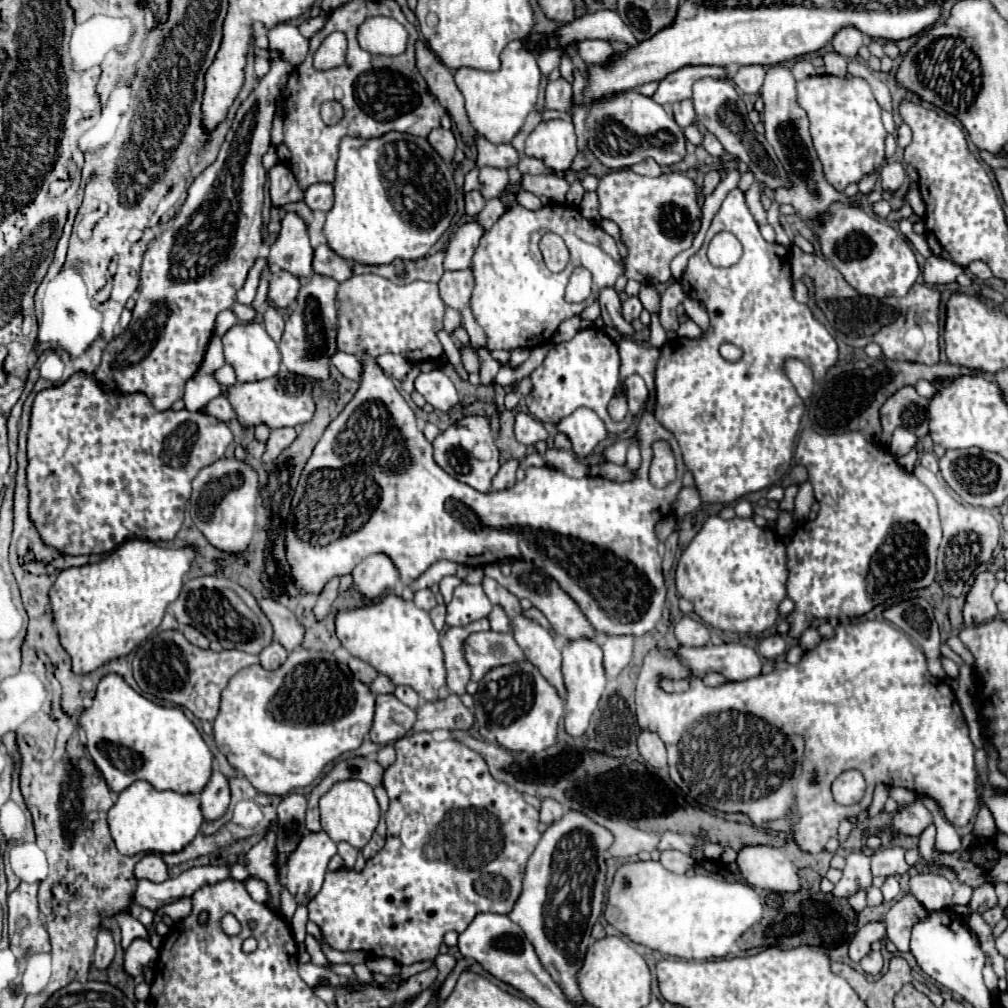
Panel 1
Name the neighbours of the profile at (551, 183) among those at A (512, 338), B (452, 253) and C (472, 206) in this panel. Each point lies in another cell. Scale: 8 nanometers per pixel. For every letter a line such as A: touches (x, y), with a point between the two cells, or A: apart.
A: touches (558, 203)
B: apart
C: apart

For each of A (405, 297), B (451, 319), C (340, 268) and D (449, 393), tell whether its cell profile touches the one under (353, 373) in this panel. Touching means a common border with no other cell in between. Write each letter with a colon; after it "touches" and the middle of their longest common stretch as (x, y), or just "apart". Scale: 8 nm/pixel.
A: touches (347, 352)
B: apart
C: apart
D: apart

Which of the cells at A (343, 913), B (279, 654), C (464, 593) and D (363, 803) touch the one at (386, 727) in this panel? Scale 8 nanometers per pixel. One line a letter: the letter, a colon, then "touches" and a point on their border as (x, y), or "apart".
A: touches (402, 736)
B: apart
C: apart
D: apart

